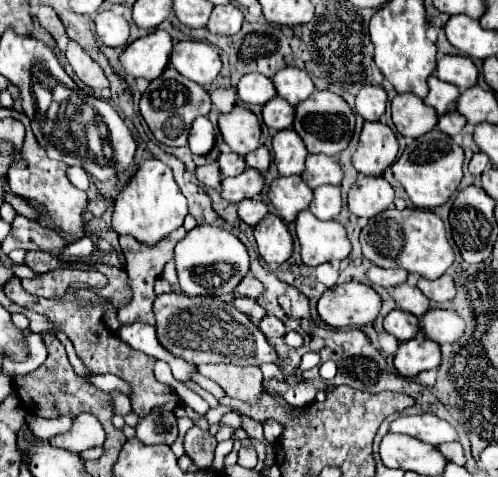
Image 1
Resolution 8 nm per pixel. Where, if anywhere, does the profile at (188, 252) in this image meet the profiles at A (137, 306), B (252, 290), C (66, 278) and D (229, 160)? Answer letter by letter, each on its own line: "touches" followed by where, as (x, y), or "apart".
A: touches (177, 243)
B: touches (240, 281)
C: apart
D: apart

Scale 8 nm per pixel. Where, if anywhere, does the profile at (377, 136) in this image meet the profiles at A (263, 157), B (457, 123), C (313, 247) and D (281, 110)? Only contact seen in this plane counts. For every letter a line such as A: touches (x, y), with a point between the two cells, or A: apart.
A: apart
B: apart
C: apart
D: apart

